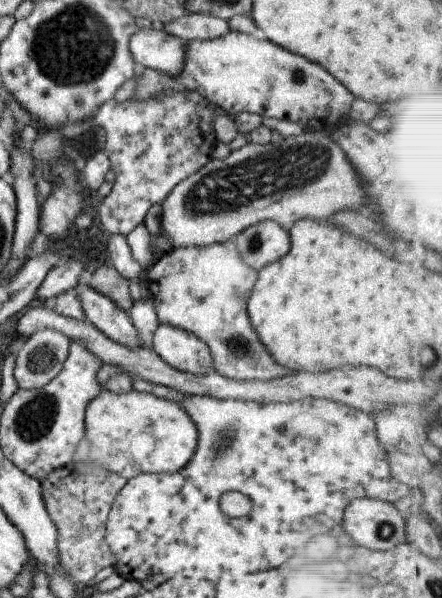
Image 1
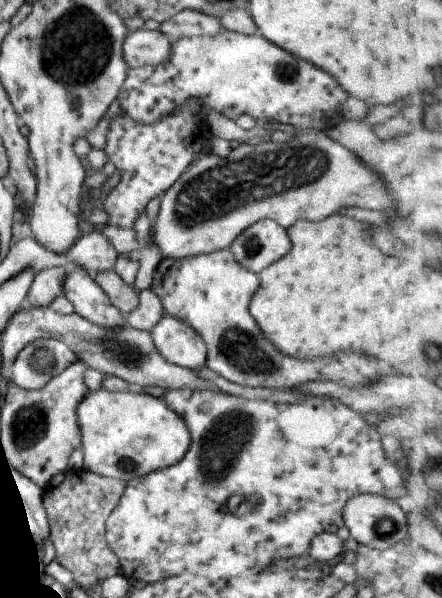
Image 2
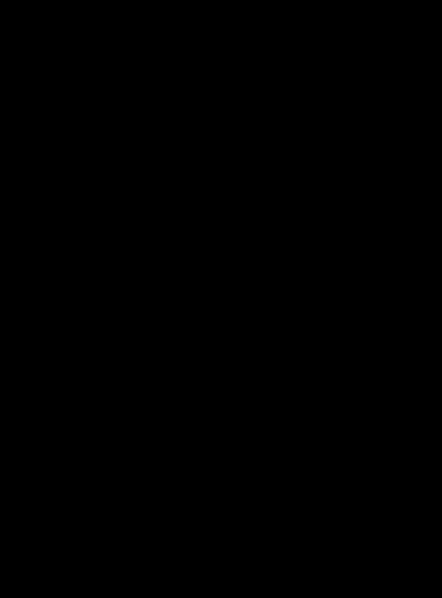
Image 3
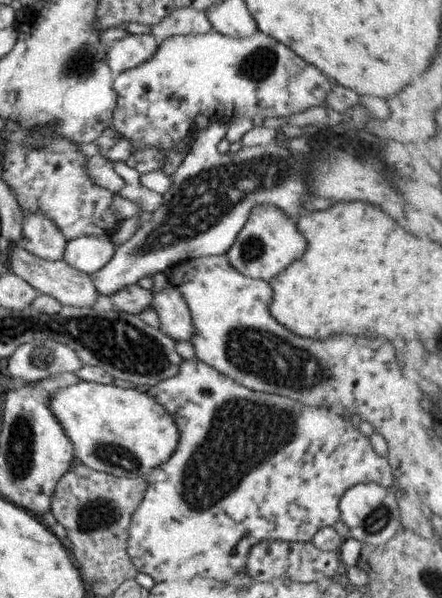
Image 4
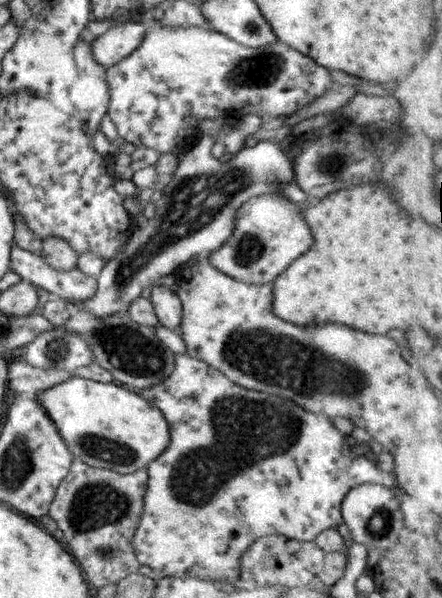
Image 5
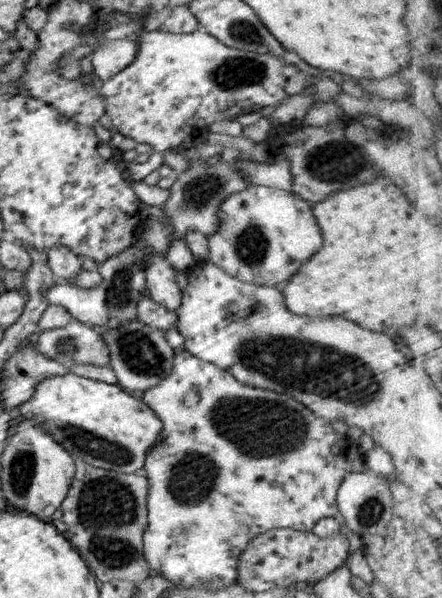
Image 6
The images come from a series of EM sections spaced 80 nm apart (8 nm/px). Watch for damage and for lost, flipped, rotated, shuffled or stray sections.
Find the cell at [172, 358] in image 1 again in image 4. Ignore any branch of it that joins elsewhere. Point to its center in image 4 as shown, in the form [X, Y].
[168, 303]

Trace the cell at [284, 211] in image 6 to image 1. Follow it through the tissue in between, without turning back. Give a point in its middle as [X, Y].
[266, 242]

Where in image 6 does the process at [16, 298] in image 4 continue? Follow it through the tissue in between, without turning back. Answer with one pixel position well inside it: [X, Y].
[8, 305]

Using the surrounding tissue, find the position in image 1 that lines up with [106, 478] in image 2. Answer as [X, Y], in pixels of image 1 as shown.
[106, 478]

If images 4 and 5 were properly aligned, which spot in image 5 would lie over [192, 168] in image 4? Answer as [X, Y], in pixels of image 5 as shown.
[186, 169]

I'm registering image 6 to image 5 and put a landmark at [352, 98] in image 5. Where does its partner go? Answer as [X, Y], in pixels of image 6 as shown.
[348, 101]

